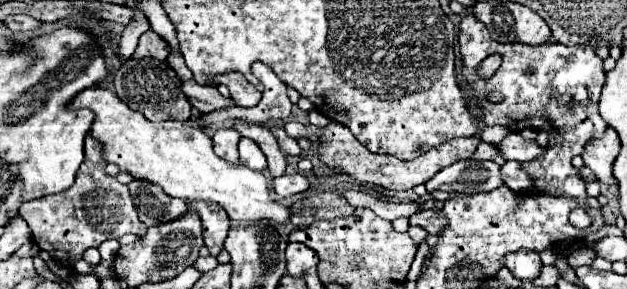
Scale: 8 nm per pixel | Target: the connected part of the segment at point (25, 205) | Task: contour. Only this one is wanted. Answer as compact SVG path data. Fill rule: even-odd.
M90 134L86 136L84 152L86 156L72 188L54 196L22 202L20 206L20 216L28 222L38 248L46 250L52 258L60 258L60 262L68 268L72 268L88 248L100 246L108 238L120 238L124 234L146 234L146 224L138 220L128 186L106 174L102 146L90 138Z

